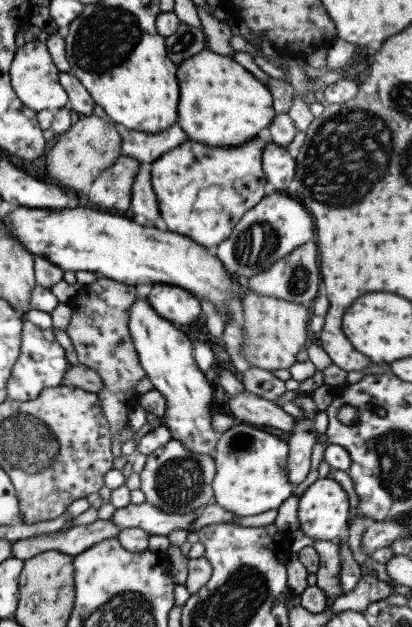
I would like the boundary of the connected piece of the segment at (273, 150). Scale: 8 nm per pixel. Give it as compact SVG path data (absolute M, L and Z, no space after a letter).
M268 142L262 152L261 168L265 181L274 186L277 192L284 192L292 181L295 172L294 154L285 148Z

